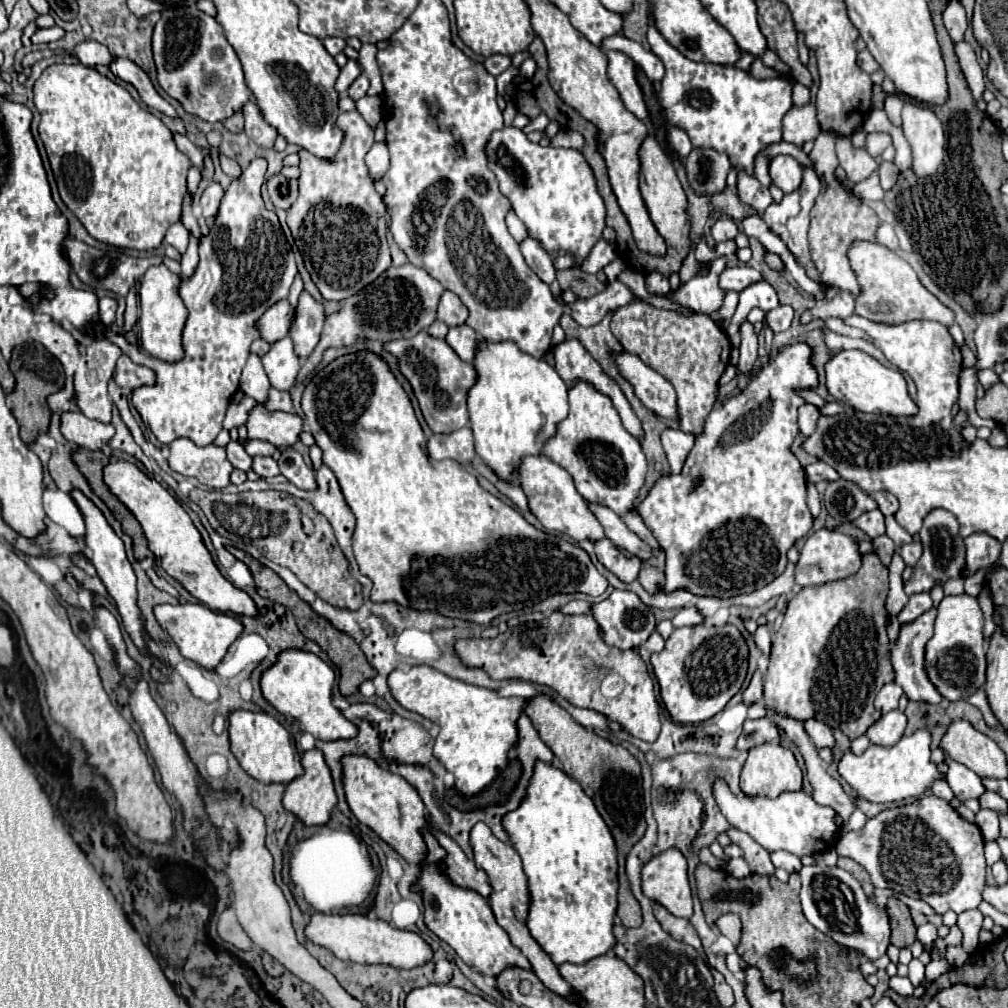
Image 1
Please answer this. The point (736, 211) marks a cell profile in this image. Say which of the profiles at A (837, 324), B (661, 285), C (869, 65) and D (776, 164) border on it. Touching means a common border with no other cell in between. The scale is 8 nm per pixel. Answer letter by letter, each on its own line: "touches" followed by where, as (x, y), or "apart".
A: apart
B: apart
C: apart
D: apart

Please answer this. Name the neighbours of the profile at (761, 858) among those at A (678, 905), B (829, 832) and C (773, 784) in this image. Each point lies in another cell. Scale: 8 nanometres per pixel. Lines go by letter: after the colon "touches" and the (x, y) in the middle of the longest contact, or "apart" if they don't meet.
A: apart
B: touches (753, 839)
C: apart

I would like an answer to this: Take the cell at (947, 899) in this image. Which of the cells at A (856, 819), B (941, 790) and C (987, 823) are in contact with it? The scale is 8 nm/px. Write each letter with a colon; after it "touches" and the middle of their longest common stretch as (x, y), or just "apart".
A: touches (858, 829)
B: touches (940, 798)
C: touches (980, 832)

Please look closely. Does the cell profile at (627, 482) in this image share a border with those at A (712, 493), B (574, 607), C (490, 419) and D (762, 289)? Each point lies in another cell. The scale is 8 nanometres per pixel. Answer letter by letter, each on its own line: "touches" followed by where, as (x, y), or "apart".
A: touches (647, 525)
B: apart
C: touches (560, 422)
D: apart

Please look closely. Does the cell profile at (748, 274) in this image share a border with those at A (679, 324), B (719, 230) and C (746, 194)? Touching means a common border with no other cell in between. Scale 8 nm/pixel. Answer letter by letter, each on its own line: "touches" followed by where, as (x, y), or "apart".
A: apart
B: apart
C: apart

